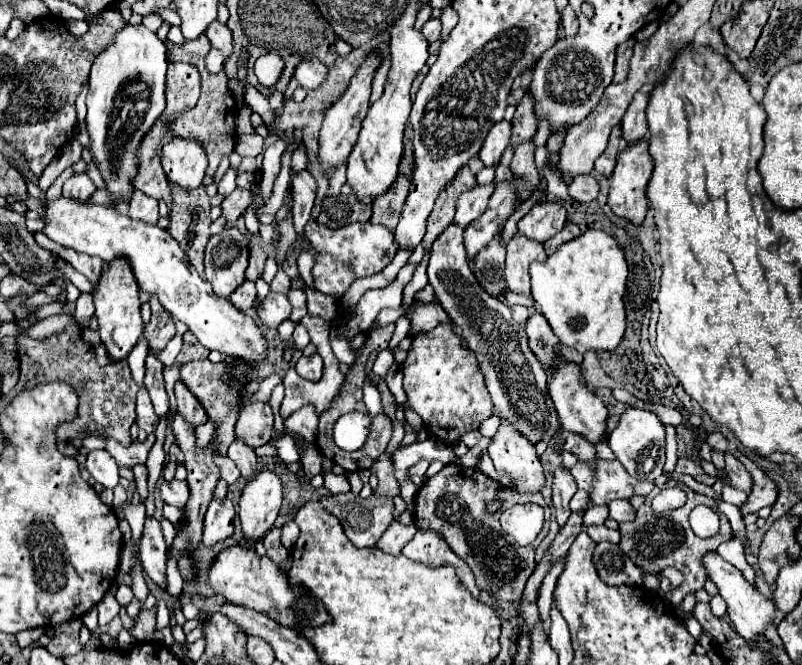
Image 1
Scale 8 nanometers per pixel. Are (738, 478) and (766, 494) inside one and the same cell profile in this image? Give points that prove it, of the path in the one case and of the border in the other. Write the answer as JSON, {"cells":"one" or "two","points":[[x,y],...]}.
{"cells":"two","points":[[729,452],[734,457],[737,457],[738,461],[742,462],[746,471],[751,475],[753,481],[752,492],[747,494]]}

